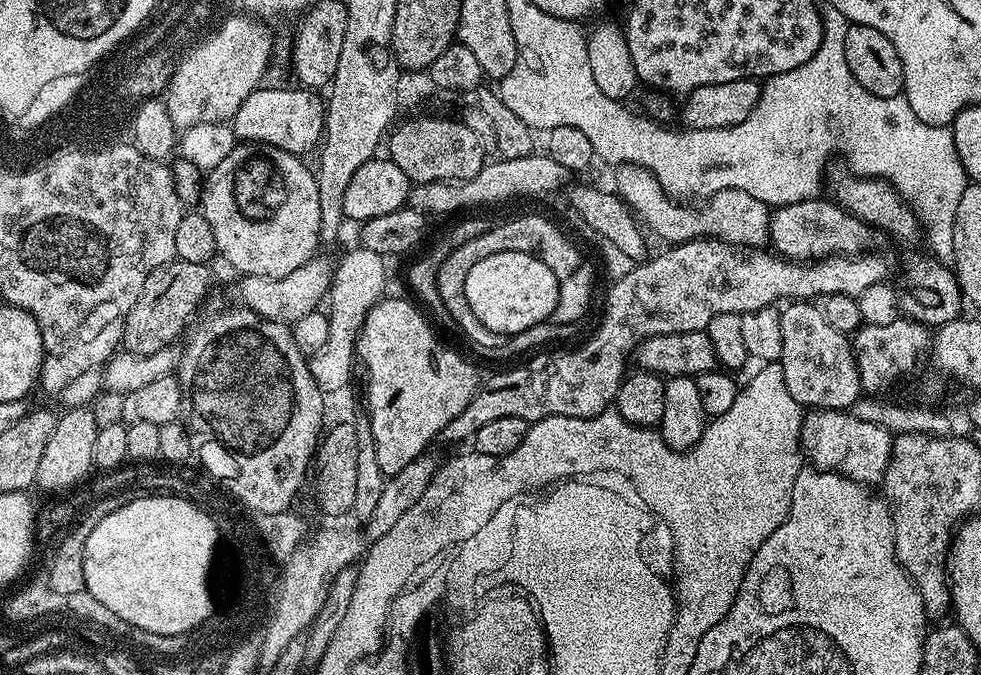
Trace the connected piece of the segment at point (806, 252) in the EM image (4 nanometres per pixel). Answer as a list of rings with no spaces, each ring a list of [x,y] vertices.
[[[831,199],[793,200],[779,205],[771,213],[768,225],[770,244],[779,255],[797,262],[825,260],[827,256],[854,256],[865,251],[873,229],[854,212],[848,212]]]

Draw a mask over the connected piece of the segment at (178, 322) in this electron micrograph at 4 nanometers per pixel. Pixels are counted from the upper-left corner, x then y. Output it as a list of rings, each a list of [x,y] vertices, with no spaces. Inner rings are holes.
[[[177,259],[155,268],[150,278],[146,278],[142,294],[138,294],[138,302],[130,306],[130,314],[124,319],[123,347],[136,356],[145,356],[154,354],[154,350],[175,345],[175,340],[181,339],[186,325],[197,315],[196,307],[203,302],[212,284],[212,270],[207,264]]]

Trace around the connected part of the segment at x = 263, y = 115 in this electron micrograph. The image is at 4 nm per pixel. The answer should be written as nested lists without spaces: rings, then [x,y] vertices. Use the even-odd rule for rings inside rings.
[[[299,86],[292,88],[255,88],[242,102],[242,106],[230,121],[230,127],[236,131],[236,140],[250,144],[269,144],[295,156],[303,157],[321,143],[324,134],[325,101],[319,95]]]

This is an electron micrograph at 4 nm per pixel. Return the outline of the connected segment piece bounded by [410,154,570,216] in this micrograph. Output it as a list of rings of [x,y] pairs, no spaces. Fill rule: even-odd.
[[[547,154],[536,155],[509,160],[496,158],[493,164],[492,161],[485,163],[483,170],[469,180],[435,180],[429,184],[415,185],[410,192],[411,207],[425,214],[437,212],[444,216],[447,212],[463,213],[465,210],[475,209],[472,208],[475,204],[500,204],[503,200],[514,199],[515,196],[540,196],[543,192],[556,192],[560,187],[563,189],[570,180],[566,166],[558,166],[558,162],[554,162],[554,158]]]

